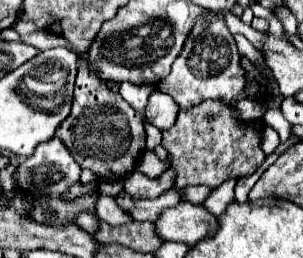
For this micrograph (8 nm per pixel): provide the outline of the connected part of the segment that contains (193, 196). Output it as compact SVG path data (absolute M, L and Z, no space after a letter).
M200 185L200 187L184 187L182 201L204 203L204 197L208 197L208 193L212 193L212 189L208 189L206 185Z

